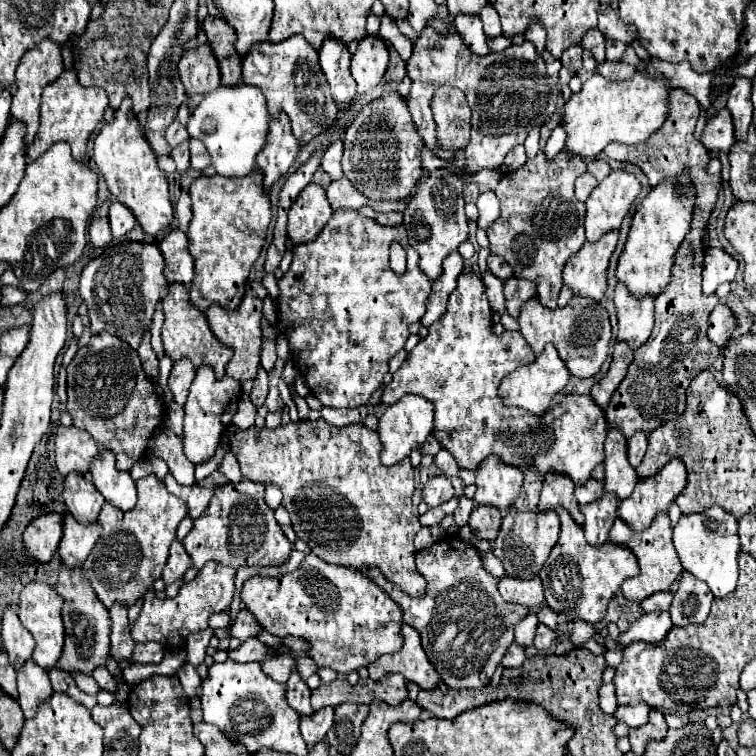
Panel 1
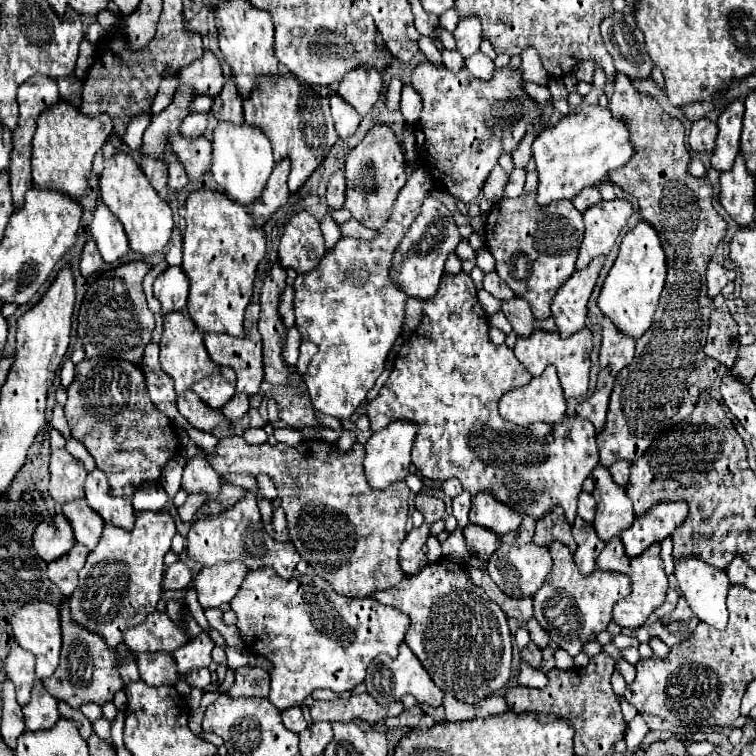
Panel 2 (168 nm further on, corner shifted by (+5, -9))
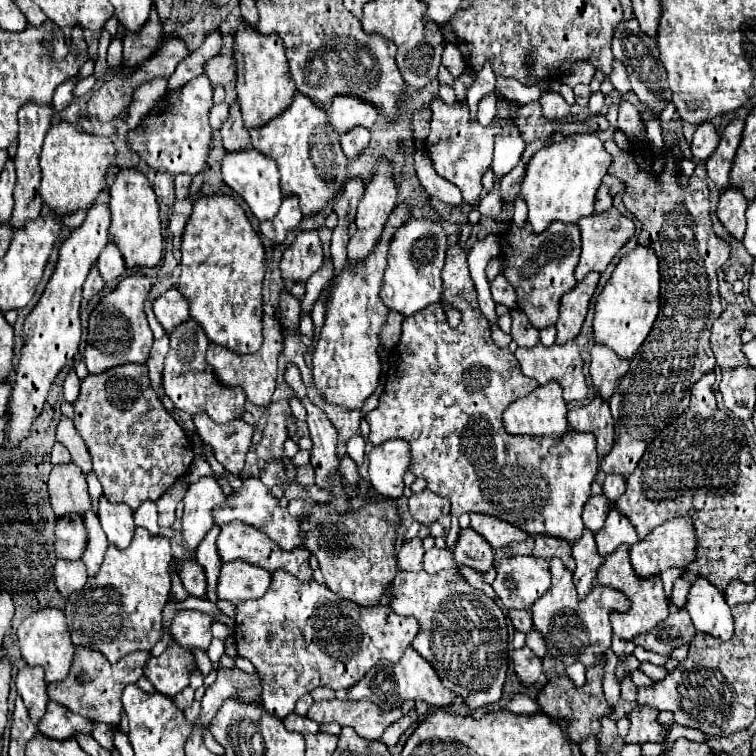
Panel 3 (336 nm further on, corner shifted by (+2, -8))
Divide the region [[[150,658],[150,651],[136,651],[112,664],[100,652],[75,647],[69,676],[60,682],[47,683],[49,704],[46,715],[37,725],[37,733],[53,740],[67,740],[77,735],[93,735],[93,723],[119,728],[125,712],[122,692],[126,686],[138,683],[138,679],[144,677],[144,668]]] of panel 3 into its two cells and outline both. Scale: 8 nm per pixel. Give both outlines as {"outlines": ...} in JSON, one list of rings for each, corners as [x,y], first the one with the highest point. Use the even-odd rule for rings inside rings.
{"outlines":[[[[75,647],[69,676],[60,682],[47,683],[49,701],[61,704],[69,712],[85,716],[92,723],[104,723],[111,729],[119,728],[125,712],[121,700],[122,692],[126,686],[138,683],[138,679],[144,677],[144,668],[150,658],[150,651],[136,651],[112,664],[100,652]]],[[[49,701],[46,715],[37,725],[37,733],[53,740],[73,739],[77,735],[93,735],[93,723],[85,716]]]]}

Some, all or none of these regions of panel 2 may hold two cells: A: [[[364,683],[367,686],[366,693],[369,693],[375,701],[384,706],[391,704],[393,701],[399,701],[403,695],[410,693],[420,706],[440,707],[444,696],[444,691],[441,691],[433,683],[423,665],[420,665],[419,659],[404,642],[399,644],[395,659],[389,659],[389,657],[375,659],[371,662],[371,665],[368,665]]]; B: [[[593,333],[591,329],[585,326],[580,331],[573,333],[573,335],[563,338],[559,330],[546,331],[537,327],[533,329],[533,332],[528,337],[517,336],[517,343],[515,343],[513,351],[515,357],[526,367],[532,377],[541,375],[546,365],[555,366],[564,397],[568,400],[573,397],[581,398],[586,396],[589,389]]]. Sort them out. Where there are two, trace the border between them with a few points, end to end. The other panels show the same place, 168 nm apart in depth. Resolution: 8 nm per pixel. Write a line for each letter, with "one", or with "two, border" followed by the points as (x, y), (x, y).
A: one
B: one

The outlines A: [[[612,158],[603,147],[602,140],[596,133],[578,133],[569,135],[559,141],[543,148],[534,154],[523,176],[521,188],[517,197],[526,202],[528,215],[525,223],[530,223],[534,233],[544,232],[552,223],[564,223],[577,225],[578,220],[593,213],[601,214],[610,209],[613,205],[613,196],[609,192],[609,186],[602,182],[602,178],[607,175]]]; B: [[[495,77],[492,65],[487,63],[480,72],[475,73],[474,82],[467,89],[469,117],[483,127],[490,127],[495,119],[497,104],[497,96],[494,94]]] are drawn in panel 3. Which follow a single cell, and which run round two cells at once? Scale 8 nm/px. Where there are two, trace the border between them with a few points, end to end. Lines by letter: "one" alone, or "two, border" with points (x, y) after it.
A: two, border (603, 183), (594, 194), (594, 212)
B: two, border (493, 93), (489, 93), (478, 103), (476, 119)

